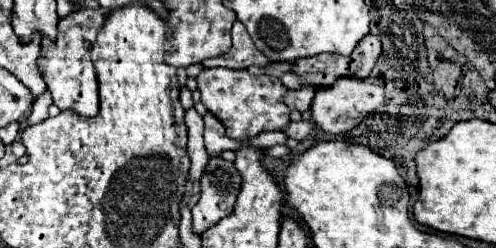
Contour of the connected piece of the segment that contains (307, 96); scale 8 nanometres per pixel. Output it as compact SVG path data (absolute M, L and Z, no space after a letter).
M301 87L301 89L295 89L295 91L287 91L287 95L283 97L283 103L289 109L297 109L297 111L303 113L303 111L309 109L313 95L315 95L315 91L311 91L311 87Z

